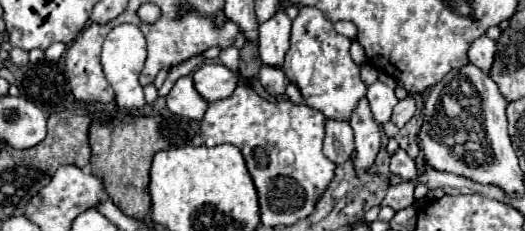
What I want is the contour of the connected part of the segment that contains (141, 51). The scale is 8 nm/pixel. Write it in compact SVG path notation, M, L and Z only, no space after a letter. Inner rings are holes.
M119 25L115 27L105 43L103 43L103 53L101 53L101 65L105 71L107 81L111 83L111 87L115 89L115 101L119 107L125 109L141 109L145 105L145 97L143 97L143 87L139 85L139 73L143 69L145 57L147 57L147 43L145 37L141 33L139 27L135 25Z

